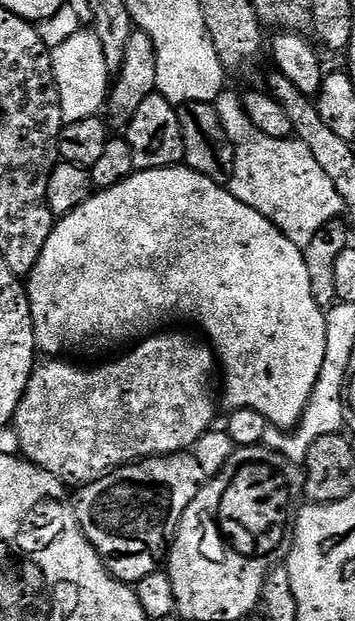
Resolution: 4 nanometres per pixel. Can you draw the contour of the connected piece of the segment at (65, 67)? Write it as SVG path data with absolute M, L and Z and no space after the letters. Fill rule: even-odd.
M78 31L62 45L51 49L51 54L52 69L65 121L78 122L82 118L97 115L105 107L109 97L110 73L106 66L106 54L102 54L102 42L98 42L95 32Z

